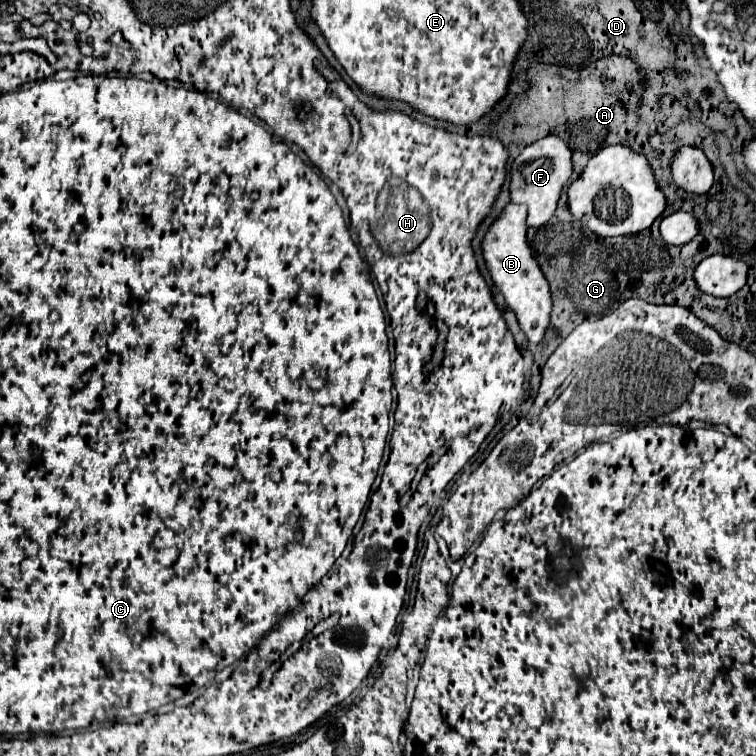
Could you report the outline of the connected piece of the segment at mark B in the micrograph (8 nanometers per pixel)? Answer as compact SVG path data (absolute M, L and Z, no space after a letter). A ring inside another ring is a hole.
M510 203L504 209L504 213L494 221L494 225L488 229L482 243L482 251L496 287L502 291L508 307L518 317L520 329L526 333L530 343L540 343L550 325L552 297L550 297L550 285L528 247L526 215L528 211L524 205Z

